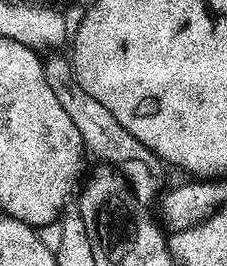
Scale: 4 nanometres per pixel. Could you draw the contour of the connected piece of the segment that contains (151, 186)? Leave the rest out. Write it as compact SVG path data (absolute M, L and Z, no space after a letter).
M58 59L52 63L47 62L45 66L48 87L52 87L60 107L64 107L65 113L72 118L72 123L76 123L76 131L80 131L83 146L89 152L91 149L98 156L99 162L113 165L114 168L119 169L122 177L130 185L133 194L136 195L137 201L145 205L149 204L149 199L157 195L164 183L165 168L161 160L150 149L144 147L130 131L120 127L120 123L116 123L116 115L112 115L112 111L108 111L108 107L96 103L96 99L92 99L92 95L88 95L77 85L69 60Z

